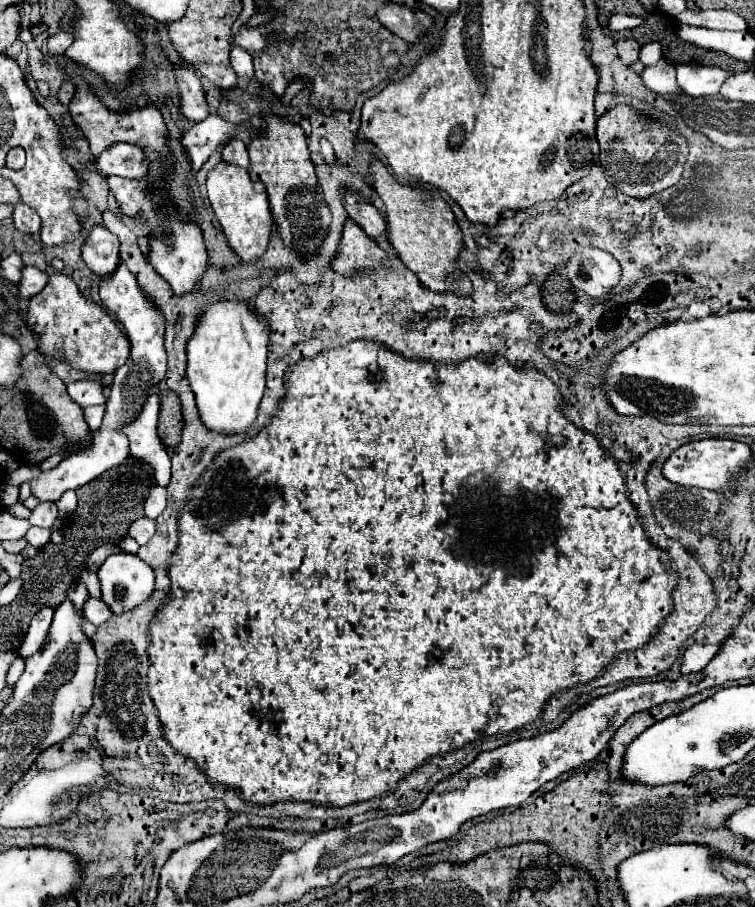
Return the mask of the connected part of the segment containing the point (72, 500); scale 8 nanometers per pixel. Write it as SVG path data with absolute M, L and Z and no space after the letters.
M67 490L67 492L61 496L61 500L59 500L59 518L69 516L75 508L77 508L77 496L75 496L75 490Z

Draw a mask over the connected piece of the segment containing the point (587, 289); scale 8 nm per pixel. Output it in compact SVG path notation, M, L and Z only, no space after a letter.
M585 248L577 250L569 260L567 278L577 290L583 290L589 298L599 300L619 284L621 266L609 252Z

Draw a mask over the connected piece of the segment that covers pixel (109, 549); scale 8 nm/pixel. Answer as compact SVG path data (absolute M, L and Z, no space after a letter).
M99 546L99 548L89 556L89 566L87 566L87 568L89 568L91 572L97 572L99 566L103 564L103 560L105 560L107 556L115 554L115 552L119 552L117 546Z

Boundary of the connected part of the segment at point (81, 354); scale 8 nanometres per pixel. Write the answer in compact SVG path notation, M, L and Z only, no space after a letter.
M53 274L47 286L31 298L27 322L39 332L43 350L65 356L75 368L87 374L113 374L129 358L129 340L105 308L81 296L77 284L65 274Z

